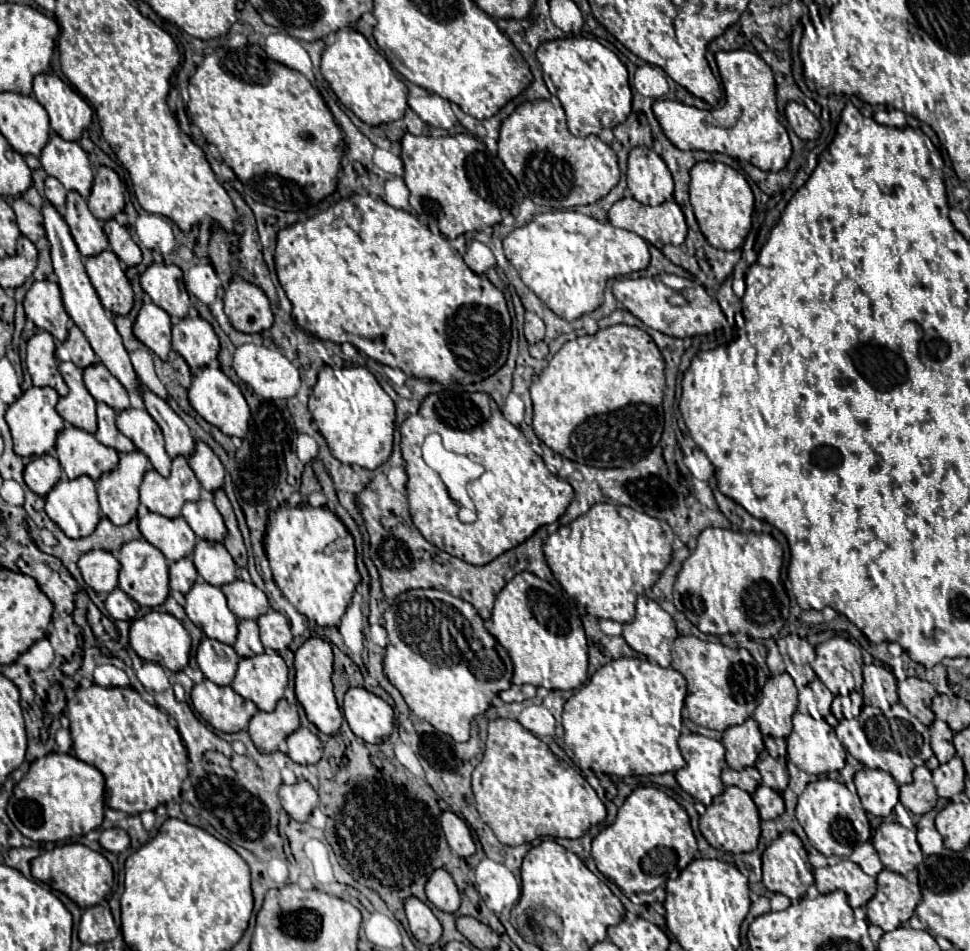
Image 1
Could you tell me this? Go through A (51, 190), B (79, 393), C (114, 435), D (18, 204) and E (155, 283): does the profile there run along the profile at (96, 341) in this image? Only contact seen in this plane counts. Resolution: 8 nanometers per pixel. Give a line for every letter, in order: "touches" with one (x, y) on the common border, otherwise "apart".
A: touches (53, 205)
B: apart
C: apart
D: touches (43, 223)
E: apart

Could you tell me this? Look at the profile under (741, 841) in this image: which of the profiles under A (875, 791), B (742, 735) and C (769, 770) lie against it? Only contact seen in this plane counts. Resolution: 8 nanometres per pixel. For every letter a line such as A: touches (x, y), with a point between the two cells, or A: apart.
A: apart
B: apart
C: apart

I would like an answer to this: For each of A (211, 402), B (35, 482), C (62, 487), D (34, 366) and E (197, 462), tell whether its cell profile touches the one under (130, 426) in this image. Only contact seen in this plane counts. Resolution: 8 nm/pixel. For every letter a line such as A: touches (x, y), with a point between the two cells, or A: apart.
A: apart
B: apart
C: apart
D: apart
E: apart

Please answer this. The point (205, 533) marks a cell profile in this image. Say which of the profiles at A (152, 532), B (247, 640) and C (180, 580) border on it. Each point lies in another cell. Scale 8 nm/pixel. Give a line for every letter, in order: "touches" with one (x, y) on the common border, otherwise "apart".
A: touches (189, 526)
B: apart
C: apart

